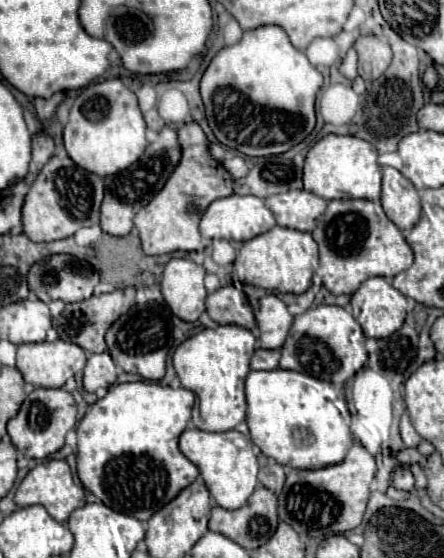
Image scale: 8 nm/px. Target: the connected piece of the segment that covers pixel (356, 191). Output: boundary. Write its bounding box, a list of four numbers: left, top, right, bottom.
[304,134,380,200]

